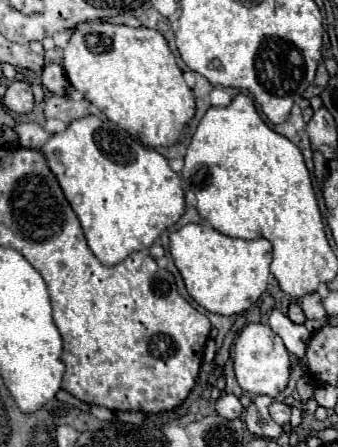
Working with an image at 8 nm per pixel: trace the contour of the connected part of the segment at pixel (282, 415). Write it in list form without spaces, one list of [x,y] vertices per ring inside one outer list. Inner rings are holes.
[[[274,401],[270,405],[270,415],[272,419],[278,423],[278,425],[286,425],[290,421],[290,413],[292,413],[292,407],[282,403],[282,401]]]

